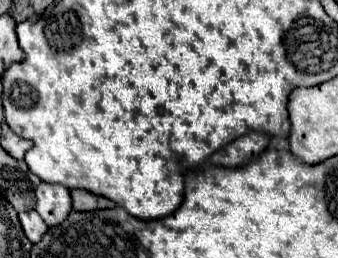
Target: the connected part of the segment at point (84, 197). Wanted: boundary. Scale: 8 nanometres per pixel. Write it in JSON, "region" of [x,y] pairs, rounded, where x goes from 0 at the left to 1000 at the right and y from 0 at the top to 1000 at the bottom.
{"region":[[[213,736],[213,783],[219,783],[219,814],[237,814],[237,822],[343,798],[331,775],[320,775],[308,760],[284,760],[284,752],[254,744],[254,736]]]}

